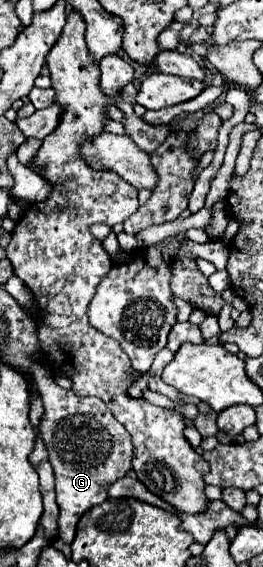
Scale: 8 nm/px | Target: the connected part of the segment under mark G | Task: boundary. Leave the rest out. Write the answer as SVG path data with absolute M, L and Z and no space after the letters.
M39 363L33 365L31 377L35 385L39 387L39 395L45 407L43 419L39 421L39 435L45 441L45 447L49 451L49 461L55 471L55 489L57 489L57 503L59 503L59 537L65 543L71 543L75 537L75 529L79 519L93 507L101 505L107 499L107 487L125 477L131 469L131 457L133 457L133 441L129 437L129 431L109 413L109 407L99 397L79 397L63 387L59 387L55 381L51 381L51 375L47 369L43 369Z

